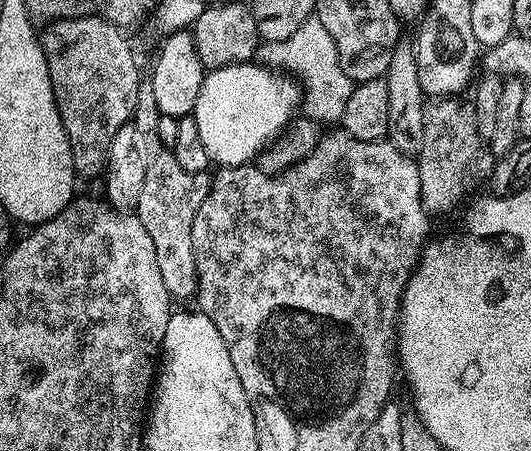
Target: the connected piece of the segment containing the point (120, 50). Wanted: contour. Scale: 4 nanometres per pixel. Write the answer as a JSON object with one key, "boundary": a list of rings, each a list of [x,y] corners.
{"boundary":[[[99,16],[55,20],[42,33],[53,98],[69,138],[76,173],[95,176],[104,171],[110,143],[117,130],[134,117],[139,97],[139,64],[135,52],[116,24]]]}

